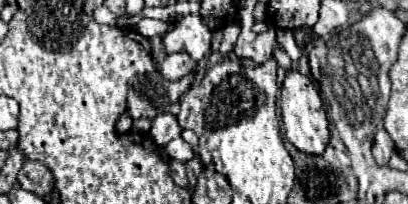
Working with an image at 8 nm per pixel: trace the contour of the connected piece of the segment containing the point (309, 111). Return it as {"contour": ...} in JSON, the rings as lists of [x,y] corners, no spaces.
{"contour":[[[287,71],[287,77],[281,87],[281,119],[285,127],[285,137],[303,153],[323,155],[329,143],[329,121],[323,109],[323,101],[313,87],[311,79],[299,71]]]}

